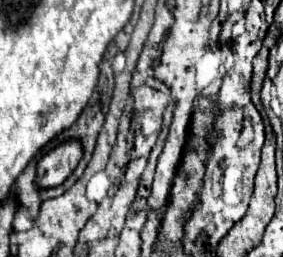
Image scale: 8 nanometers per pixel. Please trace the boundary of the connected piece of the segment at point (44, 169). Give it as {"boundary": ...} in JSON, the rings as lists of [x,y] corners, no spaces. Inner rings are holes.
{"boundary":[[[76,139],[62,141],[54,149],[50,149],[46,155],[42,155],[42,159],[38,161],[36,185],[40,189],[62,185],[68,179],[68,175],[76,169],[82,155],[84,155],[84,149],[80,141]]]}

